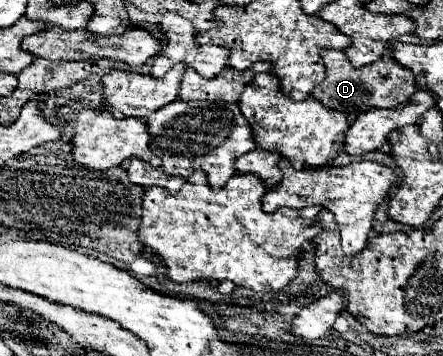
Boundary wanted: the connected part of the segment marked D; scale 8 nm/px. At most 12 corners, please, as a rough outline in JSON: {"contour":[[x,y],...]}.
{"contour":[[321,51],[325,79],[311,97],[359,115],[399,107],[417,91],[393,61],[355,69]]}

